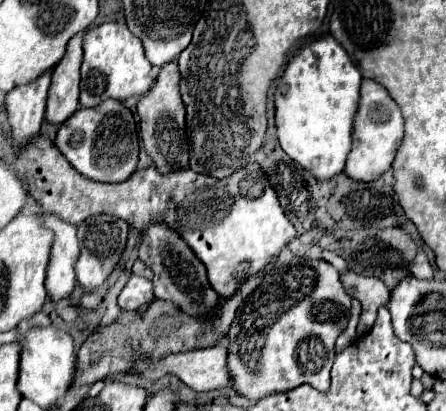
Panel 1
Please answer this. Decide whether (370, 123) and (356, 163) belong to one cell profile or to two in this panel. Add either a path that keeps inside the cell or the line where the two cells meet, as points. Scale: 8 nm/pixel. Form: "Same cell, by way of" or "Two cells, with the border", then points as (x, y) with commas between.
Same cell, by way of (377, 148)

